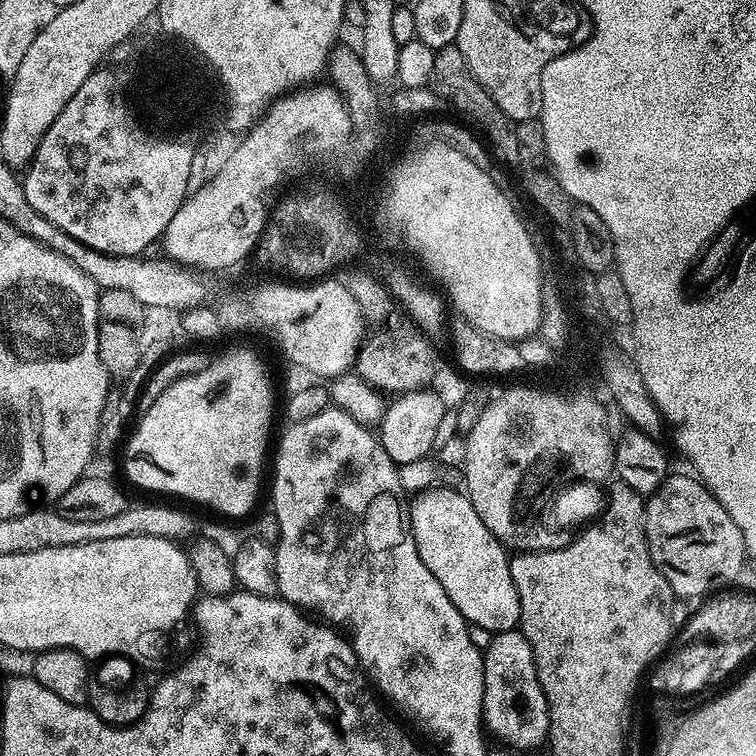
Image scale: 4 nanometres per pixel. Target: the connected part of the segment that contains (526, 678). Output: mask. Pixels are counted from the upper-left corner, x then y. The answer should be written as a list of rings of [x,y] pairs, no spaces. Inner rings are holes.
[[[518,630],[498,632],[483,649],[484,658],[484,722],[489,733],[494,732],[507,747],[513,750],[519,748],[534,748],[543,745],[548,739],[550,714],[546,694],[538,682],[538,670],[534,662],[534,654],[530,642]]]

